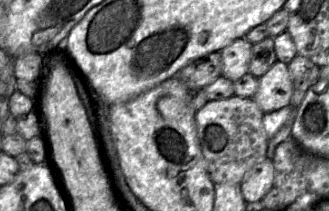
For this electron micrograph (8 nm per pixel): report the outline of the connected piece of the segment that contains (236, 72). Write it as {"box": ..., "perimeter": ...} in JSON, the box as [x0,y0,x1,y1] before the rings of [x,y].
{"box":[220,37,253,82],"perimeter":[[[242,37],[220,51],[222,56],[222,75],[224,77],[234,82],[249,73],[252,46],[253,44],[245,37]]]}

